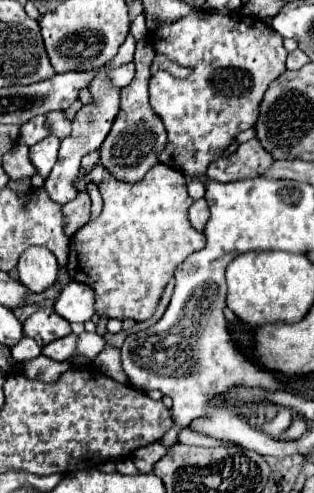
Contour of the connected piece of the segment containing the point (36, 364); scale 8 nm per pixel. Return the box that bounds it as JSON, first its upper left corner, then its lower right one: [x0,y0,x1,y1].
[21,356,71,382]

